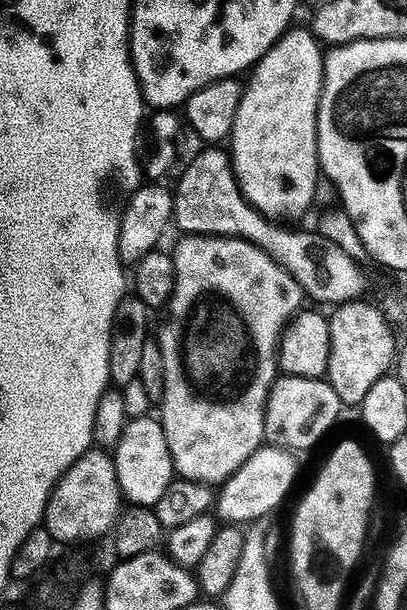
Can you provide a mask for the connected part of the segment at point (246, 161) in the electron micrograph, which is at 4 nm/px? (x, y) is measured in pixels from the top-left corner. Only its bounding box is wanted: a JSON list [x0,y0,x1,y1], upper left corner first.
[230,29,325,220]

